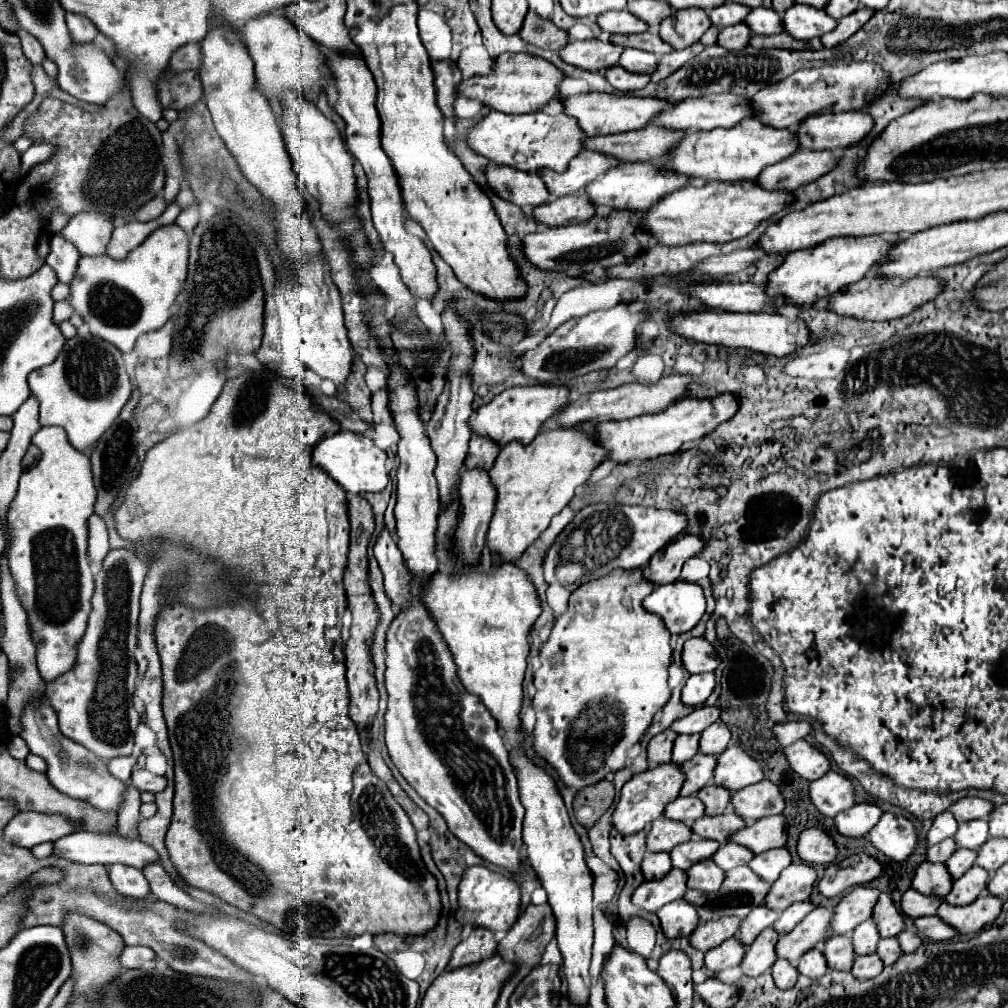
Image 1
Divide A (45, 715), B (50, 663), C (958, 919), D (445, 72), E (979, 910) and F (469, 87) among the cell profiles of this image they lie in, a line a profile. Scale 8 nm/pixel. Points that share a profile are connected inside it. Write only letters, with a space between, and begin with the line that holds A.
A
B
C E
D
F

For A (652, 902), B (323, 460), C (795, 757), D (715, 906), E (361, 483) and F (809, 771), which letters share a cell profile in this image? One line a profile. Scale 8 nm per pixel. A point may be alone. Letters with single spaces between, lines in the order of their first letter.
A
B E
C F
D

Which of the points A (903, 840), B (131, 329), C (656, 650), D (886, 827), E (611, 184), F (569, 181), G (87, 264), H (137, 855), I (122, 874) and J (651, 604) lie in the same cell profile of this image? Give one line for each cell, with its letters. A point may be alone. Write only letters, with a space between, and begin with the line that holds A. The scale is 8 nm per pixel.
A D
B G
C
E
F
H
I
J

